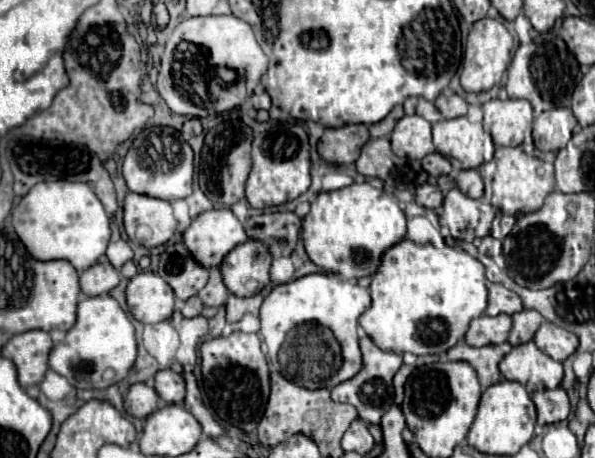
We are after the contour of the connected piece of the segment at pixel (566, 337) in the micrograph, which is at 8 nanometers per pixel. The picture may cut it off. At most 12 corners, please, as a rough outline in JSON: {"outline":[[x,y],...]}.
{"outline":[[549,321],[533,341],[555,361],[575,353],[579,339]]}

